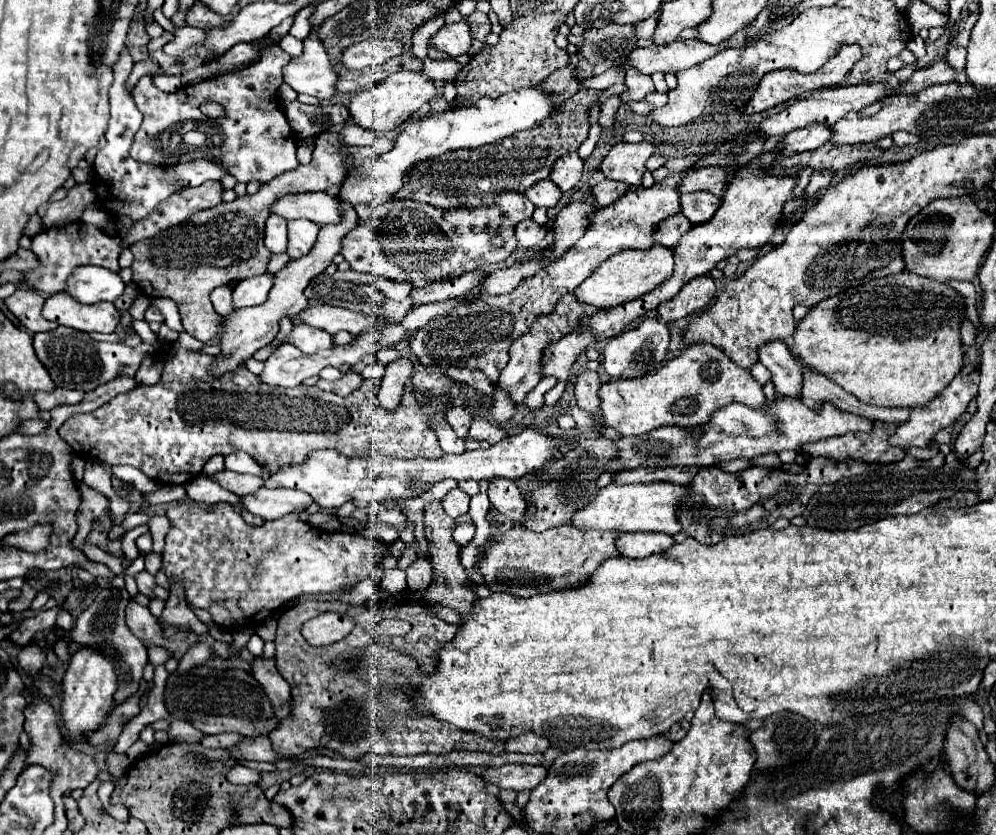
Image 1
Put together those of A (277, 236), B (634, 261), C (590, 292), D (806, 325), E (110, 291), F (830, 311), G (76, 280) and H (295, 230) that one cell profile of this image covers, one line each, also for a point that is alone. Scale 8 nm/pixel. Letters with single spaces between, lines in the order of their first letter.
A
B C
D F
E G
H

